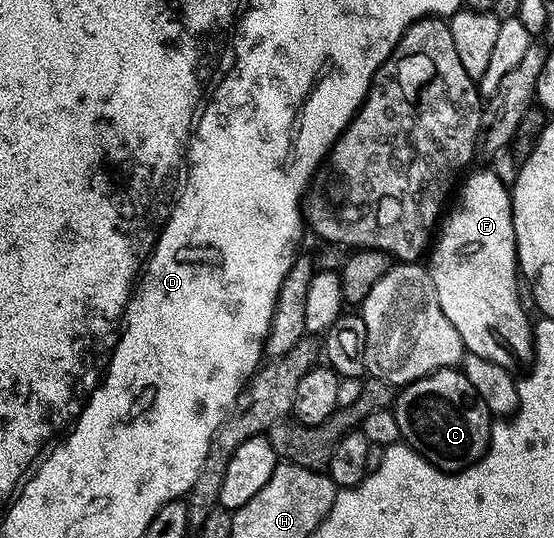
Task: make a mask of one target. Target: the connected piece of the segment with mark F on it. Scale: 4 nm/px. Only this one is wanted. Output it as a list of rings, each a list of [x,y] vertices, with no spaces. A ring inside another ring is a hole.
[[[490,170],[476,172],[466,180],[463,181],[464,189],[463,184],[459,189],[460,205],[452,213],[447,213],[448,221],[446,216],[431,249],[432,285],[438,294],[438,306],[442,314],[446,314],[446,318],[450,318],[450,326],[458,330],[465,349],[471,355],[490,358],[490,362],[498,362],[498,366],[512,370],[515,369],[516,360],[533,359],[534,324],[533,321],[528,321],[528,312],[520,301],[521,281],[518,279],[516,263],[516,235],[512,221],[510,188],[500,181],[498,174]]]

